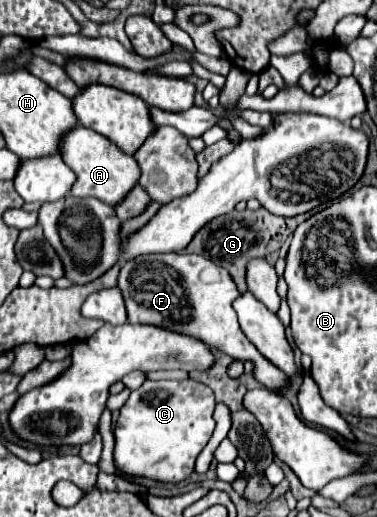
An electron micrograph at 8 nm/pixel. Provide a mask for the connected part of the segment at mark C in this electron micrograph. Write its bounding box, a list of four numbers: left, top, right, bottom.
[113,379,215,483]

